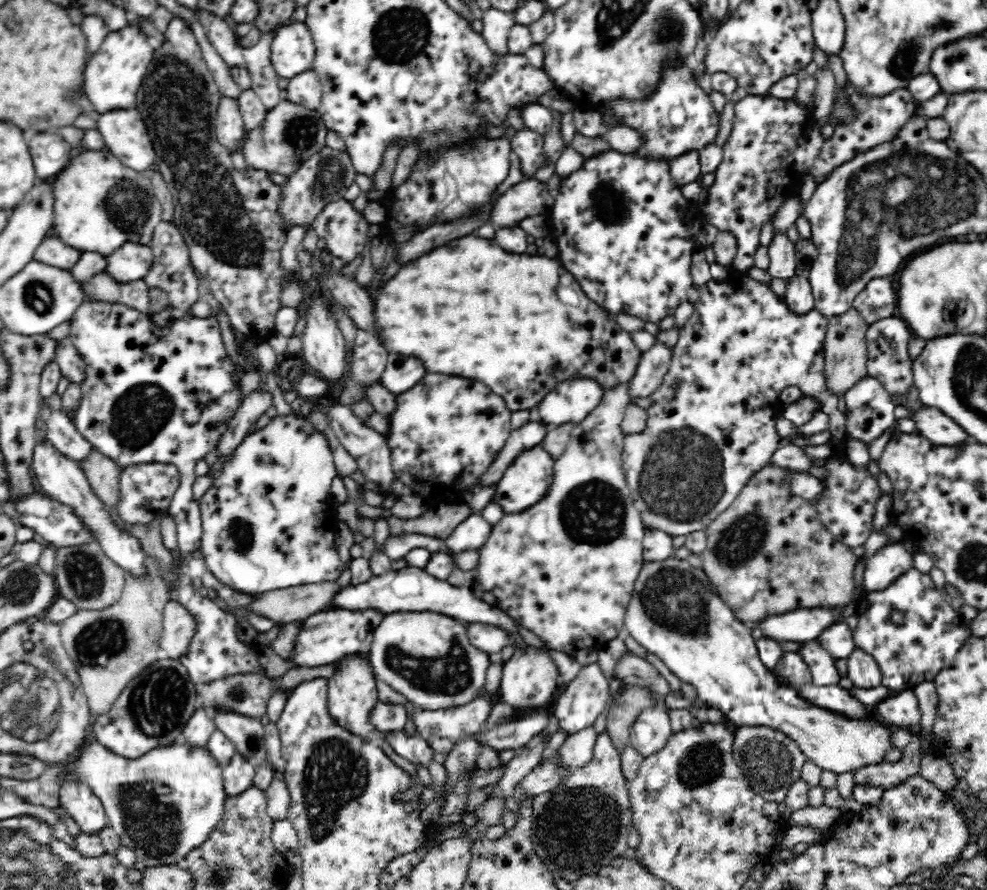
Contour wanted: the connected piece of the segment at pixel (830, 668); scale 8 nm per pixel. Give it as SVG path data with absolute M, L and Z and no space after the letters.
M816 640L800 643L797 651L811 671L811 681L817 686L837 685L840 672L836 669L835 659L828 654Z

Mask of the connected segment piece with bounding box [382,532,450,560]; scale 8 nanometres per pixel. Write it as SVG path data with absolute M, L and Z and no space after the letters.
M404 532L404 534L390 533L383 543L382 549L392 560L400 560L400 558L404 558L404 554L408 554L414 547L424 548L430 552L437 550L448 550L450 552L445 540L440 540L440 538L434 538L434 536L428 536L427 534L418 534L417 532L412 532L412 534L407 532Z

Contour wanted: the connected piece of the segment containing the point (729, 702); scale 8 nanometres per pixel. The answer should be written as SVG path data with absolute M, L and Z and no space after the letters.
M676 556L666 558L666 560L654 562L644 562L643 566L638 574L638 578L634 584L634 590L631 594L632 600L626 607L624 618L624 634L630 634L636 642L639 642L647 651L652 653L660 659L670 671L681 679L681 681L692 684L696 688L698 693L698 700L703 705L708 705L720 710L728 719L736 723L736 727L742 726L768 726L776 730L782 731L786 734L786 737L792 738L797 742L797 745L802 749L802 752L810 759L816 766L820 766L821 770L829 770L837 775L844 774L844 772L852 773L867 767L868 765L877 765L886 760L887 754L894 748L892 739L892 732L886 726L887 724L880 720L876 715L874 718L868 719L850 719L846 718L838 713L834 713L831 710L823 709L822 707L814 706L805 702L793 688L780 688L780 684L776 681L775 673L772 670L768 670L763 666L759 653L756 648L754 638L750 635L751 626L742 624L741 621L734 617L732 609L724 604L724 601L720 601L717 590L711 585L708 575L702 570L702 568L695 568L688 563L687 560L680 560Z

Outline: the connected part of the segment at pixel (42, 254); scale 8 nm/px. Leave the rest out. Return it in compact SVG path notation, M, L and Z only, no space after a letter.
M51 233L40 242L33 259L62 270L70 271L82 254L78 249L64 245L58 237Z

